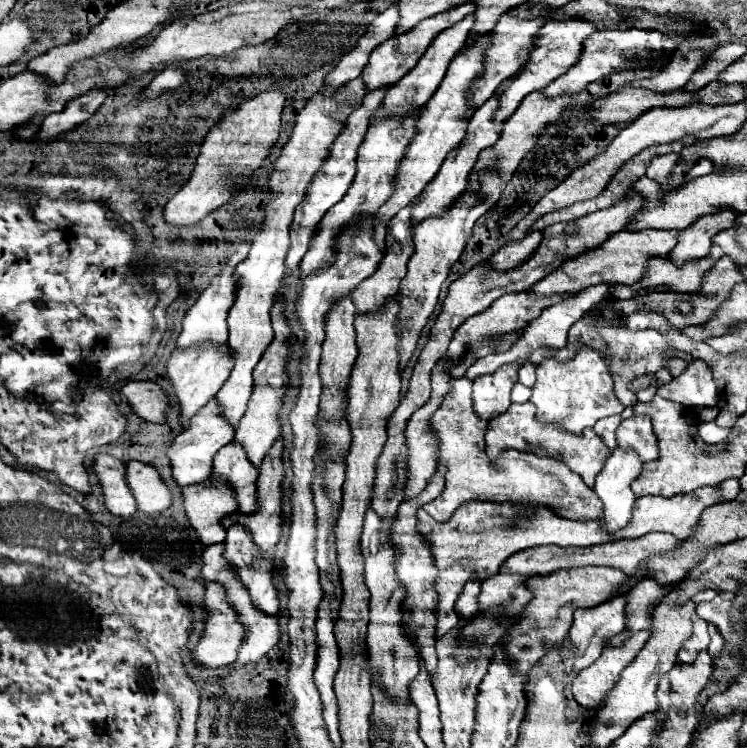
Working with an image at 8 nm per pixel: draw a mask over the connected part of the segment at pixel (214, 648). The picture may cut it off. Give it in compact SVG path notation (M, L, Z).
M212 582L206 584L206 602L204 602L204 612L208 614L206 618L206 630L204 636L200 638L196 650L194 650L194 658L198 664L206 666L206 668L218 668L218 666L228 666L234 664L238 658L238 648L244 642L246 636L246 628L244 624L238 622L236 610L232 608L230 600L226 598L226 590L222 584Z

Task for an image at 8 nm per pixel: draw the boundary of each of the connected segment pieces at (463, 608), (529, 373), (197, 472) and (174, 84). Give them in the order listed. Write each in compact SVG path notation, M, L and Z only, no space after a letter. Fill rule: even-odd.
M464 588L464 592L460 594L458 602L456 602L456 610L460 616L464 618L470 618L478 612L478 602L476 602L478 594L470 594L470 588Z
M524 364L522 368L520 368L520 372L518 372L518 380L524 384L524 386L534 386L534 382L536 382L536 372L534 372L534 368L532 368L532 364Z
M212 398L208 404L204 404L192 418L188 428L176 436L174 444L168 450L168 458L172 464L172 476L178 482L178 486L190 486L206 480L212 472L212 458L218 452L218 448L226 446L234 440L234 426L222 416L220 402Z
M164 68L162 72L158 72L154 76L150 86L144 90L144 98L154 98L154 96L158 96L158 94L162 94L166 90L178 88L186 80L188 80L188 72L184 72L182 68Z

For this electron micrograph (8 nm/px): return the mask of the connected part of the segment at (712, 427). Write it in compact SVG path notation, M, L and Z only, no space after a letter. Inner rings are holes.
M702 422L702 424L698 426L698 434L700 434L700 438L702 438L704 442L716 444L716 442L726 440L726 436L730 434L730 428L722 428L722 426L718 426L716 422Z

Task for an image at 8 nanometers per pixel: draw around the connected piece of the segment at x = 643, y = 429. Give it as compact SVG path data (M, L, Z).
M636 414L628 420L622 420L622 424L616 430L616 440L622 450L636 452L642 462L658 458L656 434L652 430L648 414Z

